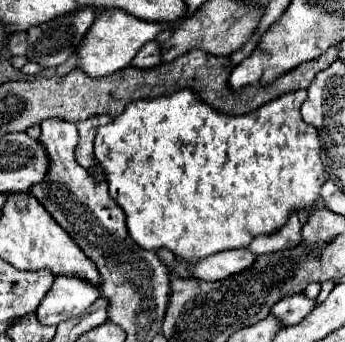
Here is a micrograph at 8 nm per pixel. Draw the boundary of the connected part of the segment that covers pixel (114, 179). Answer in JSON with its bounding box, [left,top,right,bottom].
[95,88,325,262]

